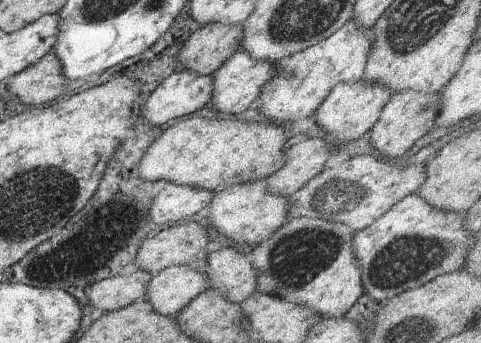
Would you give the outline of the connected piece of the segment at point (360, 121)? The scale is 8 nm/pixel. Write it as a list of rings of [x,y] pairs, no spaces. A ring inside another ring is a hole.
[[[374,83],[337,84],[315,112],[316,124],[327,133],[327,140],[333,146],[347,145],[361,139],[373,129],[382,109],[390,102],[393,92]]]

